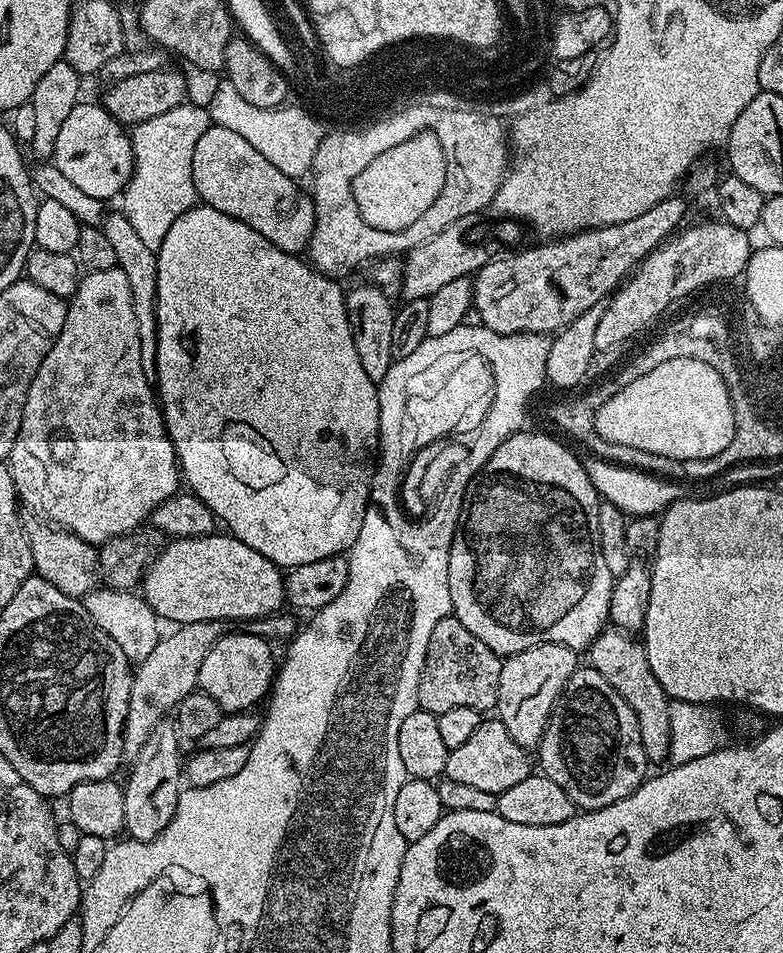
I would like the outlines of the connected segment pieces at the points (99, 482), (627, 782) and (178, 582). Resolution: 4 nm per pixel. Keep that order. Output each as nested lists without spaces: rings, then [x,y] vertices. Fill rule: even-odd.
[[[117,267],[97,272],[85,271],[81,275],[78,290],[67,301],[67,306],[68,313],[62,326],[62,334],[58,334],[50,354],[44,359],[42,366],[38,366],[34,382],[30,382],[30,394],[26,394],[26,410],[22,414],[22,426],[14,442],[10,467],[16,495],[25,509],[33,508],[40,515],[37,517],[74,533],[87,544],[99,546],[115,540],[118,536],[126,536],[129,532],[137,531],[143,525],[140,523],[143,520],[145,523],[158,505],[166,502],[166,498],[177,495],[182,484],[182,473],[178,467],[172,440],[164,425],[164,413],[150,383],[149,373],[142,370],[142,346],[138,338],[138,322],[134,322],[134,298],[130,298],[130,281],[126,279],[126,274],[122,274],[122,270]]]
[[[590,666],[577,667],[576,673],[564,683],[562,694],[552,708],[544,736],[540,739],[538,755],[539,771],[548,776],[550,782],[562,786],[562,790],[570,794],[580,810],[605,808],[626,798],[644,783],[650,772],[650,761],[646,758],[646,750],[642,750],[642,734],[638,734],[638,718],[634,710],[622,702],[622,694],[618,694],[618,690],[614,690],[606,678],[602,678],[602,674]]]
[[[231,534],[169,539],[152,557],[144,573],[143,588],[143,600],[157,617],[164,622],[173,620],[176,626],[207,620],[257,620],[279,613],[286,604],[284,572],[270,558]]]

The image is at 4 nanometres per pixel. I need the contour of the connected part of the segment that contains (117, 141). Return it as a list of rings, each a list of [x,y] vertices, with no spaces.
[[[81,102],[70,110],[62,130],[58,134],[58,142],[54,146],[51,159],[90,198],[98,198],[105,202],[119,197],[128,186],[132,176],[132,168],[136,165],[136,156],[132,152],[132,138],[125,125],[119,124],[99,103]]]

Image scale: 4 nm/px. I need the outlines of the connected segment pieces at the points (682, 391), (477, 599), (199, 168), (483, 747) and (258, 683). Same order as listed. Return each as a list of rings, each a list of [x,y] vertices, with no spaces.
[[[670,358],[670,362],[662,362],[658,366],[654,366],[654,370],[644,372],[641,376],[633,376],[622,390],[618,390],[618,394],[614,394],[614,398],[610,398],[610,402],[603,404],[596,414],[595,432],[606,442],[618,446],[634,446],[634,450],[646,450],[647,453],[658,455],[668,462],[705,460],[714,454],[720,454],[722,450],[726,450],[726,446],[730,446],[730,442],[734,442],[738,408],[737,405],[732,405],[732,396],[733,393],[726,386],[722,374],[718,374],[718,370],[714,366],[710,366],[706,362],[698,362],[698,358]]]
[[[521,430],[490,454],[480,473],[464,492],[448,563],[453,613],[501,658],[535,644],[561,644],[586,650],[609,623],[608,607],[614,577],[606,570],[598,538],[598,510],[602,499],[591,485],[581,457],[540,432]]]
[[[209,125],[195,143],[191,173],[197,199],[207,207],[244,222],[283,252],[295,255],[307,249],[316,225],[311,195],[300,192],[295,177],[278,170],[240,134]]]
[[[499,718],[481,719],[478,730],[470,734],[465,744],[451,749],[444,767],[444,776],[454,782],[463,782],[466,786],[474,786],[478,790],[497,794],[510,790],[522,782],[522,778],[533,775],[534,764],[528,761],[529,753],[510,734],[506,734],[506,726],[502,726]]]
[[[243,630],[235,632],[223,636],[212,647],[210,654],[206,654],[206,662],[202,662],[202,670],[198,670],[199,691],[210,694],[225,714],[255,709],[255,704],[269,695],[274,684],[273,645],[261,636],[250,636]]]

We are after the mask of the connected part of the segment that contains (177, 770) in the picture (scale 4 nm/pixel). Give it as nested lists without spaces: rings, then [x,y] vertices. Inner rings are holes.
[[[162,722],[154,726],[150,738],[138,750],[131,761],[132,769],[128,772],[128,781],[123,781],[126,818],[124,832],[134,840],[153,840],[174,818],[178,798],[182,791],[182,756],[180,760],[181,737],[175,723]]]

